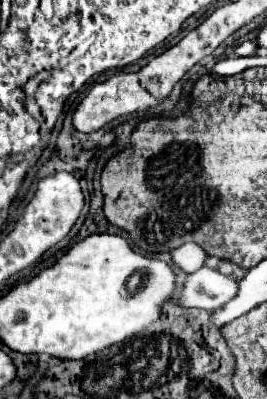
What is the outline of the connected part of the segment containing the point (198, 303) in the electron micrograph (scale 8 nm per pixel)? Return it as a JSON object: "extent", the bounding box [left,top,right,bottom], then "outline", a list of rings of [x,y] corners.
{"extent":[174,267,238,309],"outline":[[[202,267],[196,273],[190,273],[182,289],[174,295],[176,303],[186,309],[216,309],[236,295],[238,283],[232,277],[222,275],[216,269]]]}

